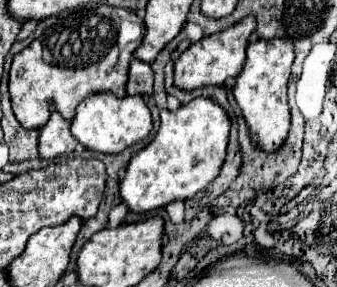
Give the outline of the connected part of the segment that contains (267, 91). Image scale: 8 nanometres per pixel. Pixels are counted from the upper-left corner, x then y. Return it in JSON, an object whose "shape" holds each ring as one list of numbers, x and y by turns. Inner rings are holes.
{"shape":[[271,38,271,40,255,40,247,46,247,60,237,76,237,84,233,88,235,100,243,110,249,132,259,136,259,148,265,152,275,152,287,132,289,132,289,106,287,106,287,82,291,76,291,64,295,60,295,48,291,40]]}

